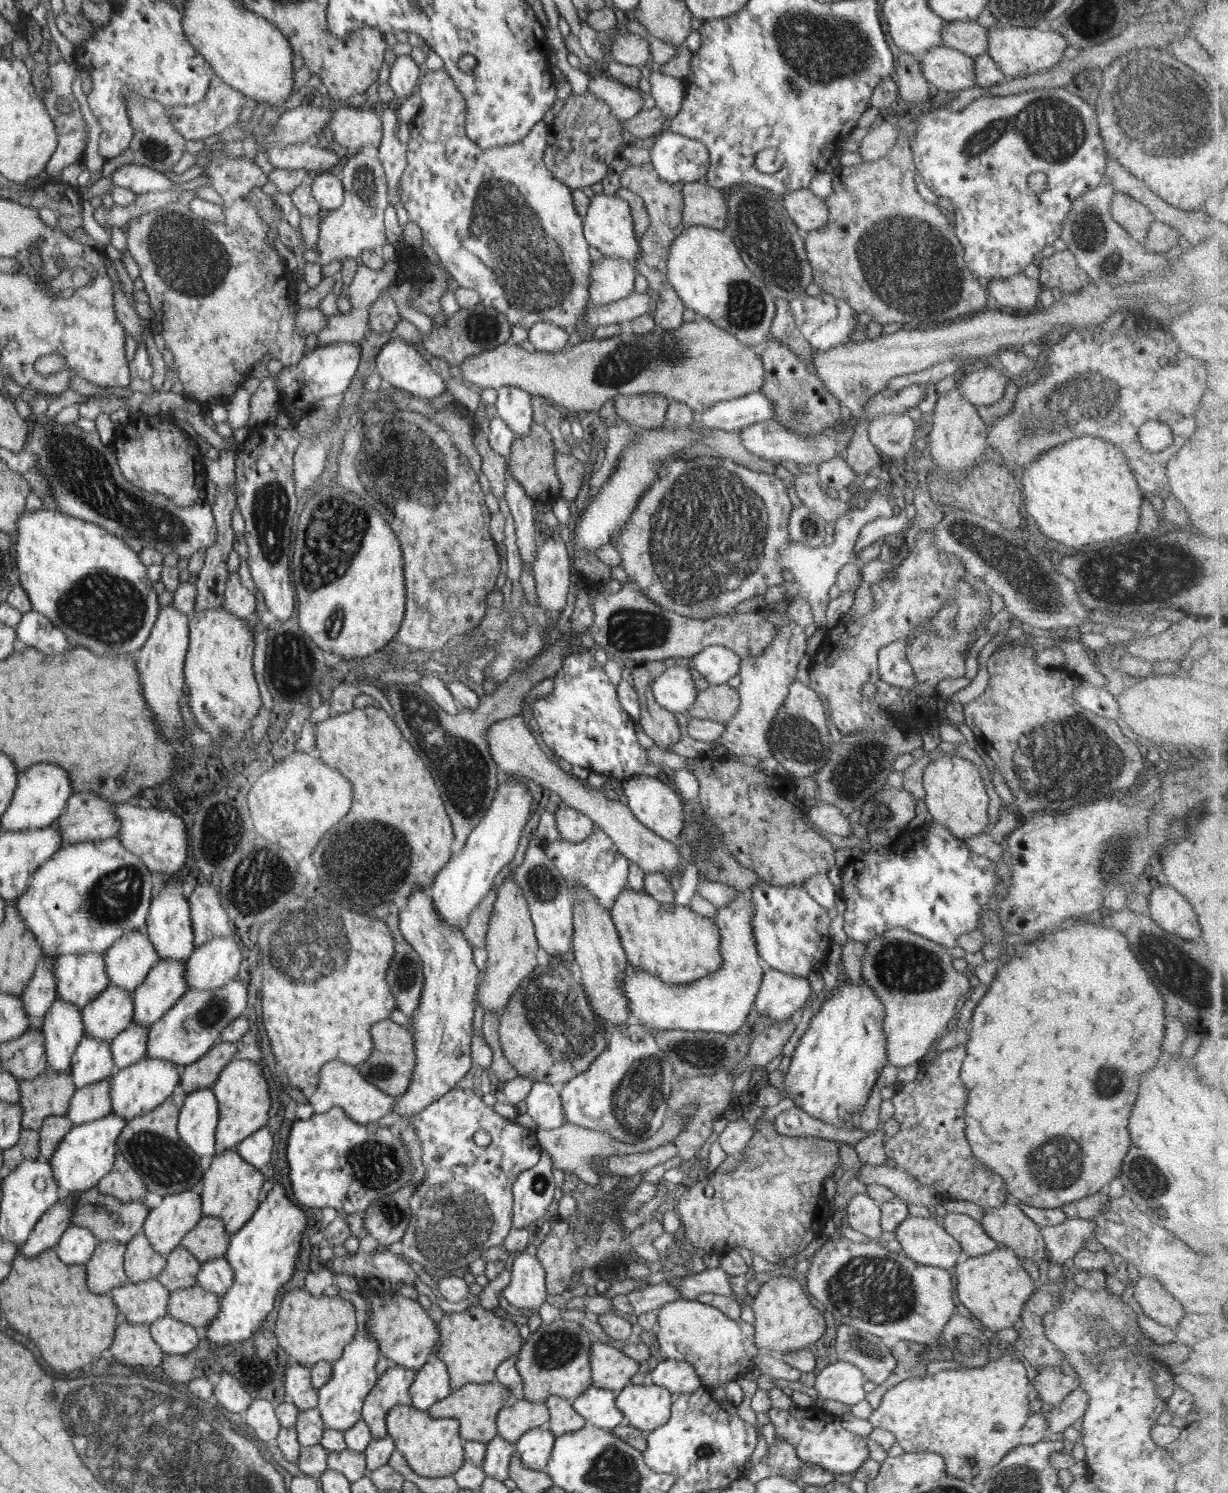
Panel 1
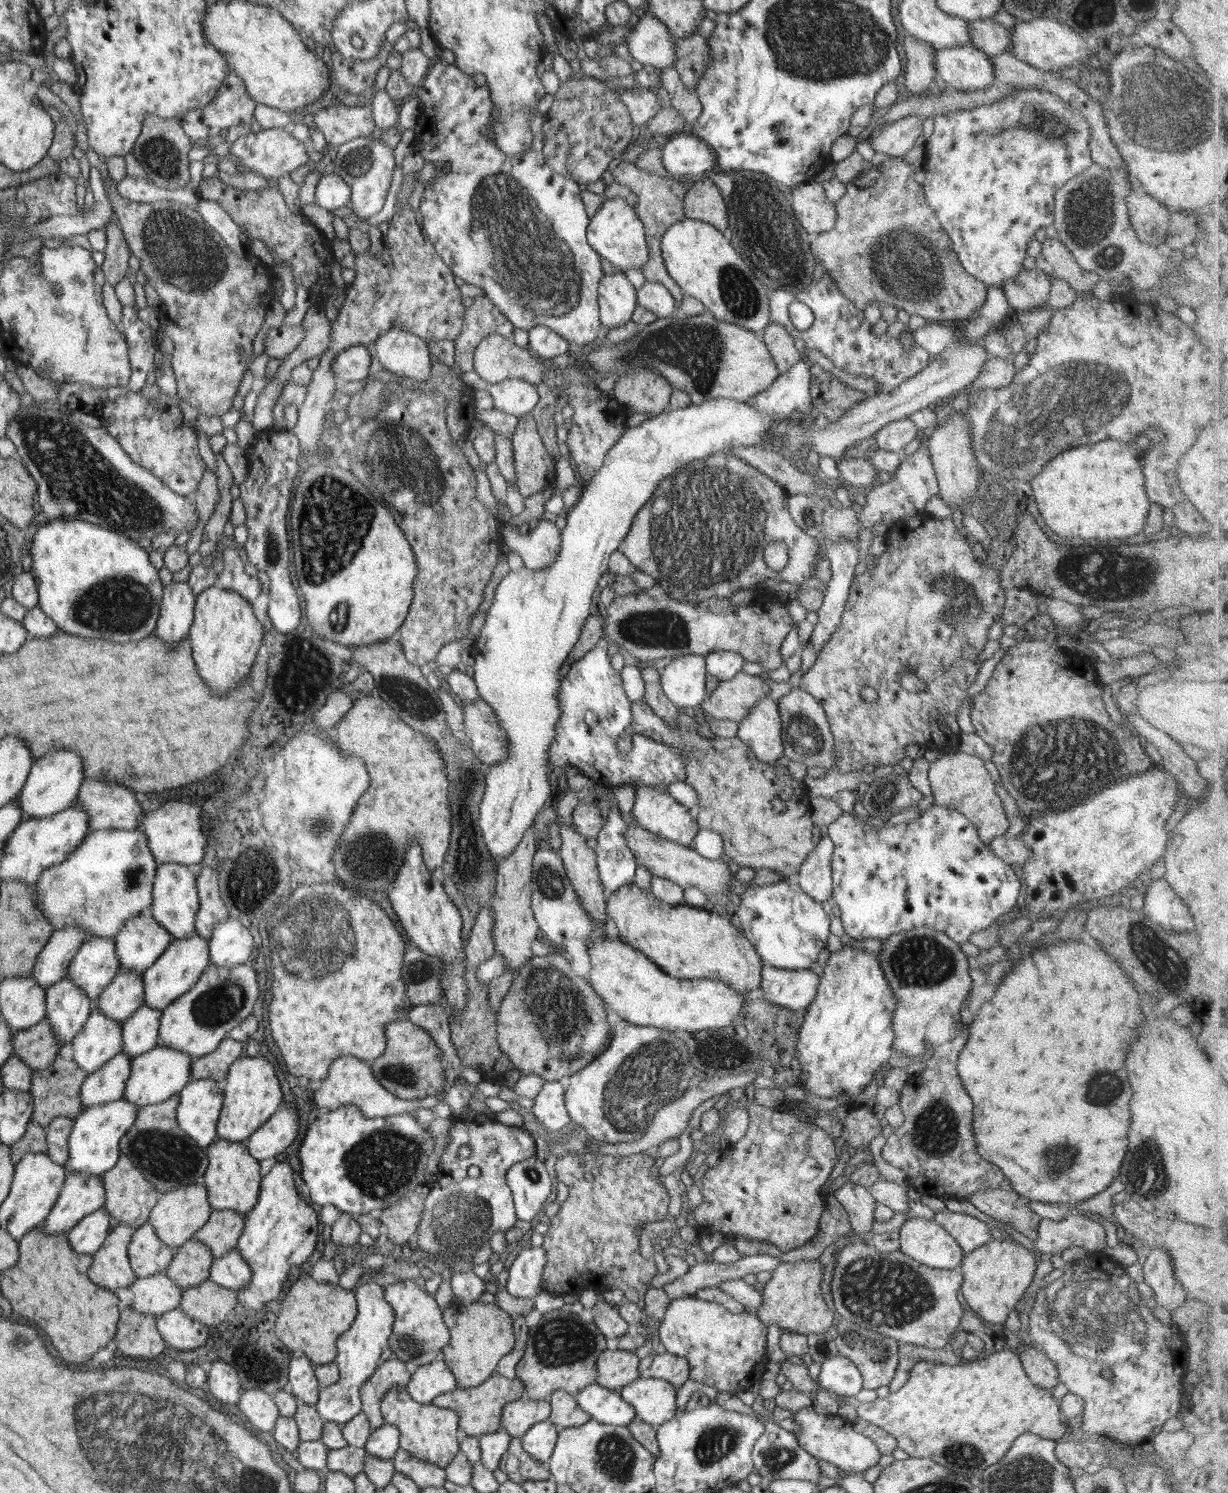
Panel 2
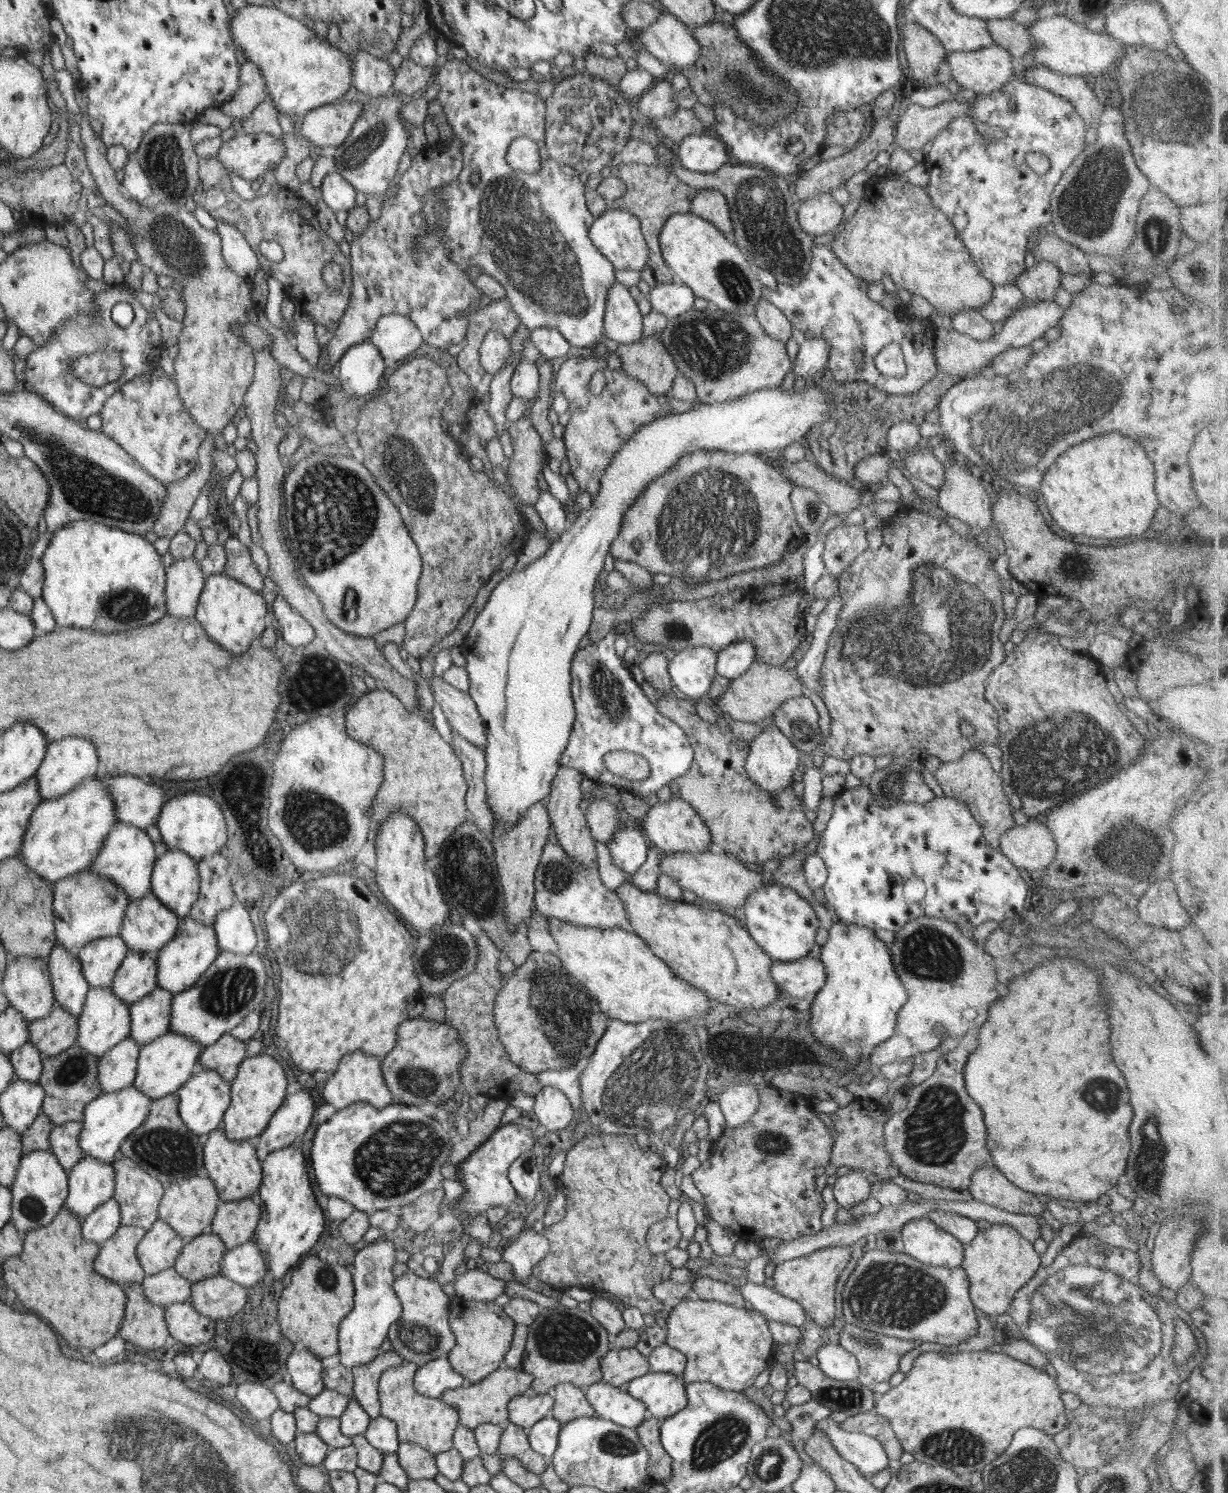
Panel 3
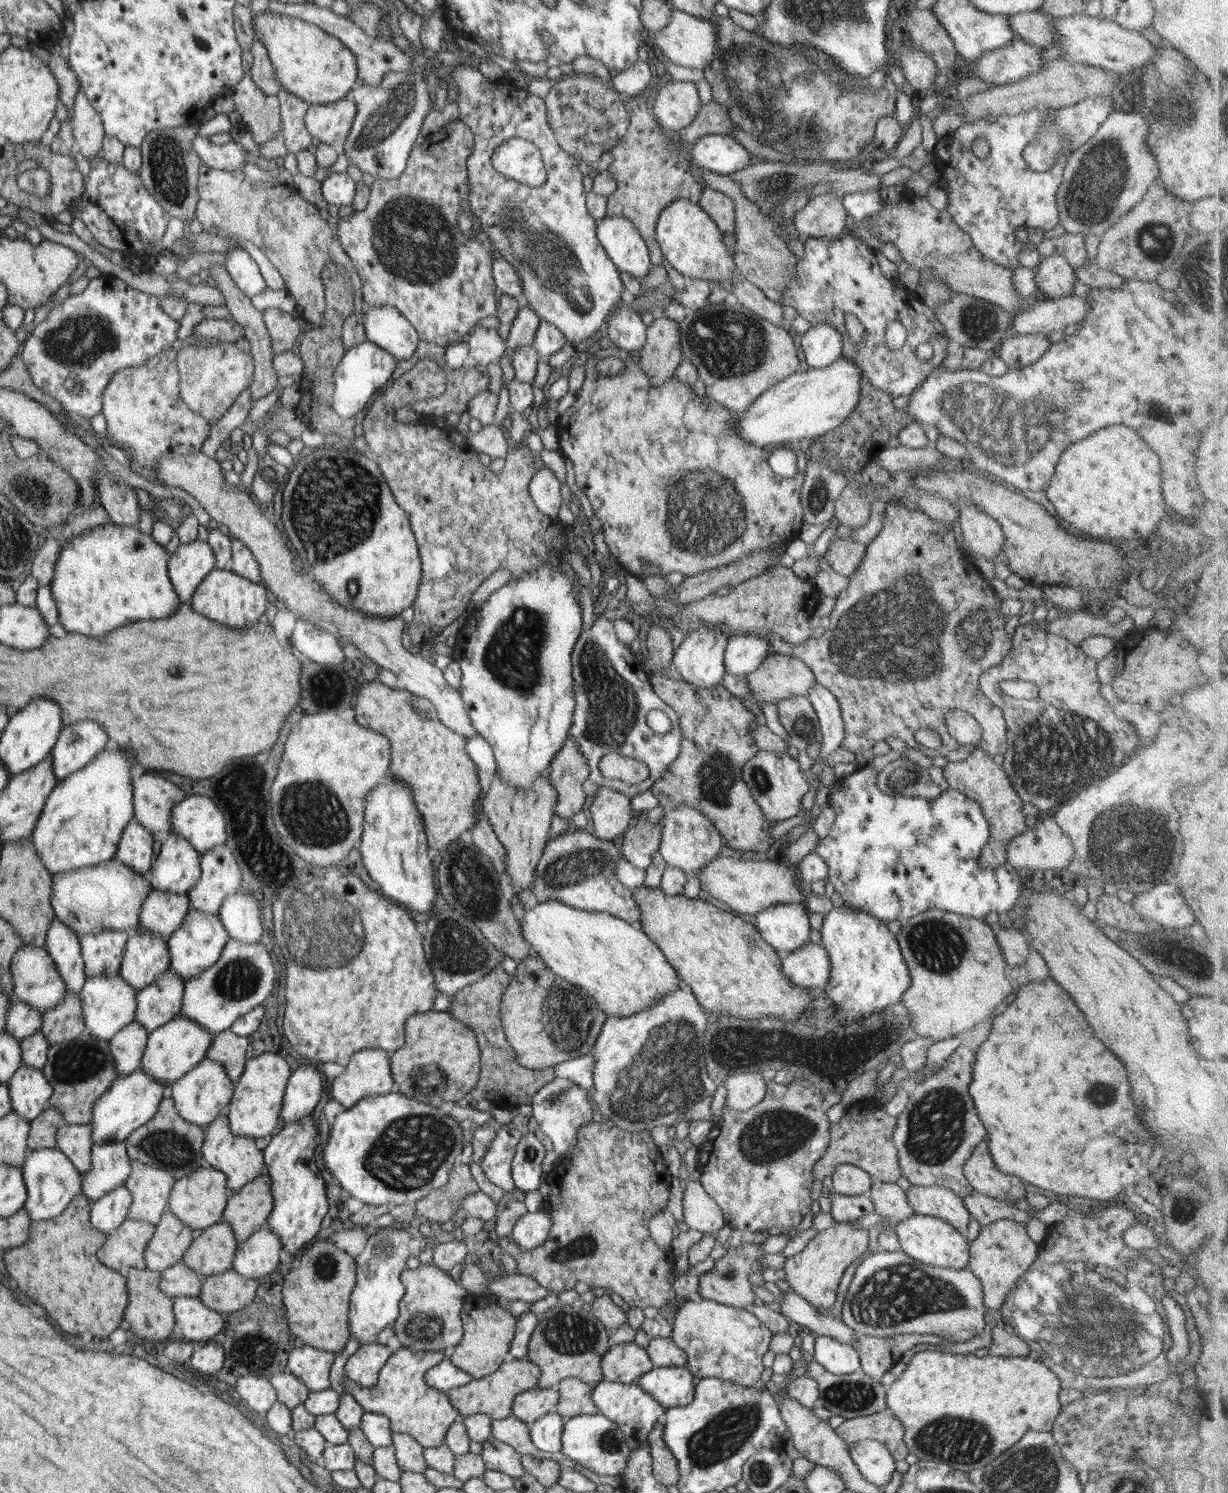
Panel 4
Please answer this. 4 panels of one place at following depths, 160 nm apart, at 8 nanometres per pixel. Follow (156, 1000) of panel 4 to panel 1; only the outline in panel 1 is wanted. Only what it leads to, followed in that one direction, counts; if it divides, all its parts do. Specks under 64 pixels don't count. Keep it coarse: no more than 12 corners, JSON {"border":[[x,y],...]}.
{"border":[[131,1024],[110,1043],[115,1070],[145,1058],[149,1028]]}

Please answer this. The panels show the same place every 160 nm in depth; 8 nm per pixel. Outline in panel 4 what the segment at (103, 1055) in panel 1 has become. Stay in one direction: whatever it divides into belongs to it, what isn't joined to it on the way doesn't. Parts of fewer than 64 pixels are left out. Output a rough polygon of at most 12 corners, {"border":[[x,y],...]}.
{"border":[[119,972],[86,978],[86,1032],[110,1042],[134,1022],[139,991]]}

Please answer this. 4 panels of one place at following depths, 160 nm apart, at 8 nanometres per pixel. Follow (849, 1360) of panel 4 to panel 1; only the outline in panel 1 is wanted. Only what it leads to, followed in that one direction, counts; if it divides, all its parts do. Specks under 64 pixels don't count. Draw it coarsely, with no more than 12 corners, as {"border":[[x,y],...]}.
{"border":[[836,1360],[814,1383],[823,1399],[849,1407],[865,1399],[864,1373]]}

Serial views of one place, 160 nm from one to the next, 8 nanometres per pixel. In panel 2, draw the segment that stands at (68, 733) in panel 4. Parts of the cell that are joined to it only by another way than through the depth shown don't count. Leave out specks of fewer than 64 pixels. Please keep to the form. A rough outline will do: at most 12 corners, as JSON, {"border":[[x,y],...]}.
{"border":[[72,750],[34,760],[17,797],[23,818],[76,802],[85,779]]}

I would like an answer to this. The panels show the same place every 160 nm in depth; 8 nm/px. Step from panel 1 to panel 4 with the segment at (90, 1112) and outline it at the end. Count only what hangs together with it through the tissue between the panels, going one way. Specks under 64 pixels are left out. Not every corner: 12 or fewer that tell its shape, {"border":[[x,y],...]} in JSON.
{"border":[[134,1020],[110,1040],[118,1078],[142,1068],[149,1032]]}

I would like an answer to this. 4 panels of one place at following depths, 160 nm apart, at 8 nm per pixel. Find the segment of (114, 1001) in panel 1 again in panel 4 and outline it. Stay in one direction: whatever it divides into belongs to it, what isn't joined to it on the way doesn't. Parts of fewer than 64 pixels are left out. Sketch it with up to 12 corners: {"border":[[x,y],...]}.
{"border":[[133,927],[119,973],[138,991],[171,966],[168,941]]}

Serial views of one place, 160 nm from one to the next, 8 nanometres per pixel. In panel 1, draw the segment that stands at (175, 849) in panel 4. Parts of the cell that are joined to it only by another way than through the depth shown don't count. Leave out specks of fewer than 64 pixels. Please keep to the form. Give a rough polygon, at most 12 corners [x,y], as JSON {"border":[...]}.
{"border":[[170,877],[152,899],[147,933],[160,959],[195,944],[189,900]]}

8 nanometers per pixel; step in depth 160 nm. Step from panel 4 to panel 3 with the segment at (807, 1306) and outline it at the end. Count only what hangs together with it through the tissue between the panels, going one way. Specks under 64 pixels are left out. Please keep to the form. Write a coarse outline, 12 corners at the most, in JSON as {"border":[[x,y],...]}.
{"border":[[739,1281],[746,1303],[773,1321],[805,1327],[806,1311],[772,1288]]}

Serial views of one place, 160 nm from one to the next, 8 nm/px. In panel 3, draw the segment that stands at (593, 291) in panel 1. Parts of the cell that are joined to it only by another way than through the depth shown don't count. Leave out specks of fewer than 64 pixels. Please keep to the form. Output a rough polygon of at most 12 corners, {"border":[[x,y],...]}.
{"border":[[626,285],[608,291],[605,335],[619,344],[642,336],[643,314]]}

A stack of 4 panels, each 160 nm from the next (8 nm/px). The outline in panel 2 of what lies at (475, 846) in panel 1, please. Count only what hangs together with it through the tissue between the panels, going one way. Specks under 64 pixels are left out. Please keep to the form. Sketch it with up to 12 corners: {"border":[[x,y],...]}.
{"border":[[719,398],[628,427],[510,571],[470,646],[509,740],[479,825],[495,871],[550,794],[560,669],[610,555],[686,463],[775,443]]}

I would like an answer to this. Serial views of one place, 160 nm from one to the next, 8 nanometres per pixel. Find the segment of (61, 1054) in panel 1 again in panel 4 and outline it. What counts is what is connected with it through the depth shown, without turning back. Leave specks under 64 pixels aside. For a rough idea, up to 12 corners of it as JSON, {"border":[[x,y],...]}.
{"border":[[56,916],[44,947],[79,994],[88,977],[78,935]]}

